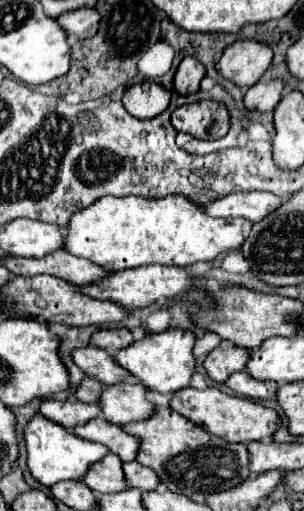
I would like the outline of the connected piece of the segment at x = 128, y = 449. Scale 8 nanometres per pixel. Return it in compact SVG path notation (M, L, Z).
M94 418L82 426L76 426L74 434L84 440L104 444L106 448L110 448L110 452L118 454L124 462L134 460L134 456L140 448L140 436L126 434L122 430L122 426L108 424L108 420L104 420L104 418Z

